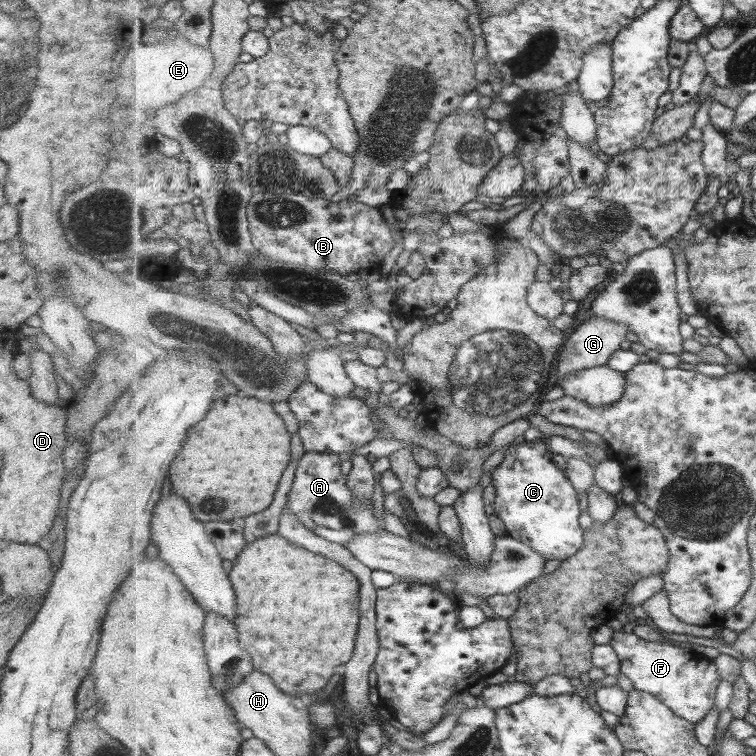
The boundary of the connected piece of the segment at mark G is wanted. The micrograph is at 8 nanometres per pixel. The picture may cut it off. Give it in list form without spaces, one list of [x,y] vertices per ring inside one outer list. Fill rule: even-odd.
[[[591,316],[586,323],[577,327],[568,337],[567,344],[563,347],[563,352],[560,354],[556,386],[561,387],[563,380],[567,380],[567,375],[570,372],[607,365],[614,353],[621,350],[621,344],[627,340],[629,331],[630,328],[623,323],[603,317]]]

